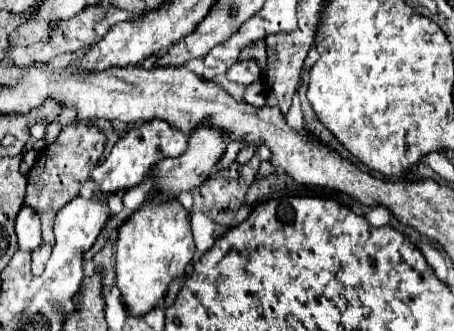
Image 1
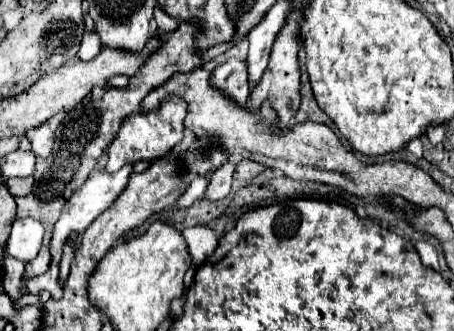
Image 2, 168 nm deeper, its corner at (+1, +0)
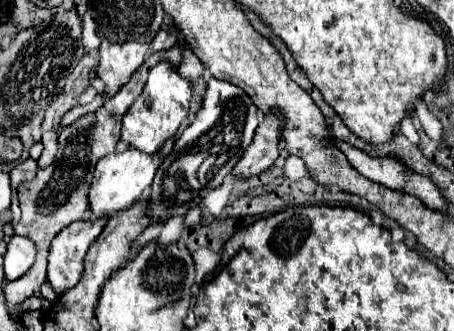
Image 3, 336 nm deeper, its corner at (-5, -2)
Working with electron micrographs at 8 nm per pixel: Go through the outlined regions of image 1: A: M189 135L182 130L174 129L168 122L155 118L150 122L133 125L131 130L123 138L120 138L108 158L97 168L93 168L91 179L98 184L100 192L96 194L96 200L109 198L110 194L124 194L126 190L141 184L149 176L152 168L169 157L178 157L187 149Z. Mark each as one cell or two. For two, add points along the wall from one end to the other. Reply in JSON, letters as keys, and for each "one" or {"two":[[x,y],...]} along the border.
{"A":"one"}

